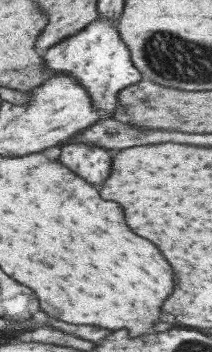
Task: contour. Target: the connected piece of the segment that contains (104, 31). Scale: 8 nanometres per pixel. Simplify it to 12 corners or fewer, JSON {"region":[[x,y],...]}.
{"region":[[96,19],[41,52],[93,108],[115,111],[136,83],[114,19]]}

